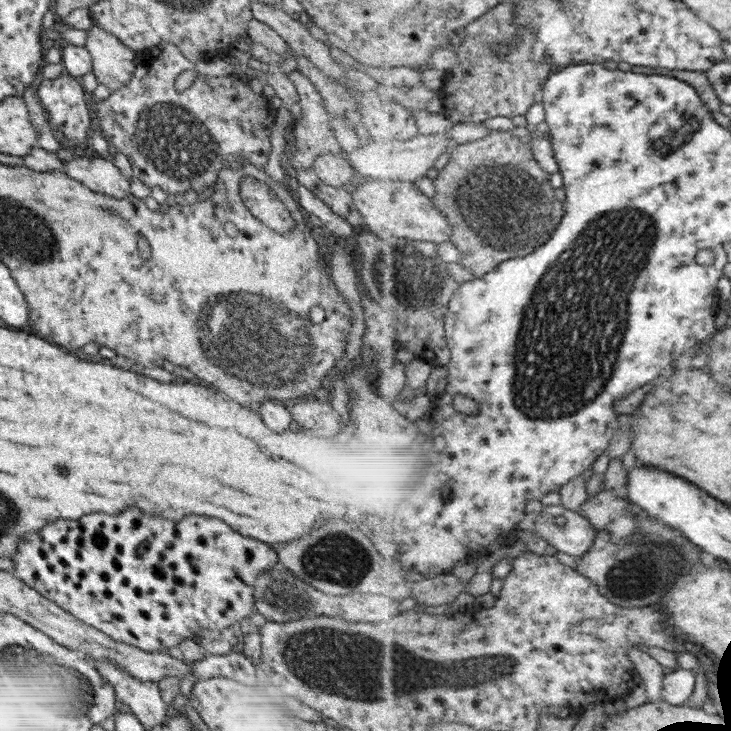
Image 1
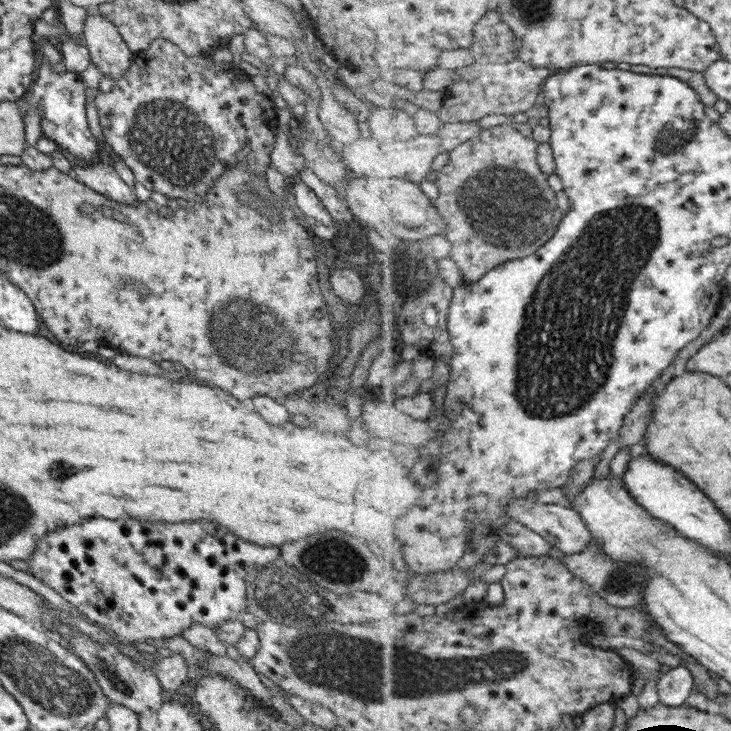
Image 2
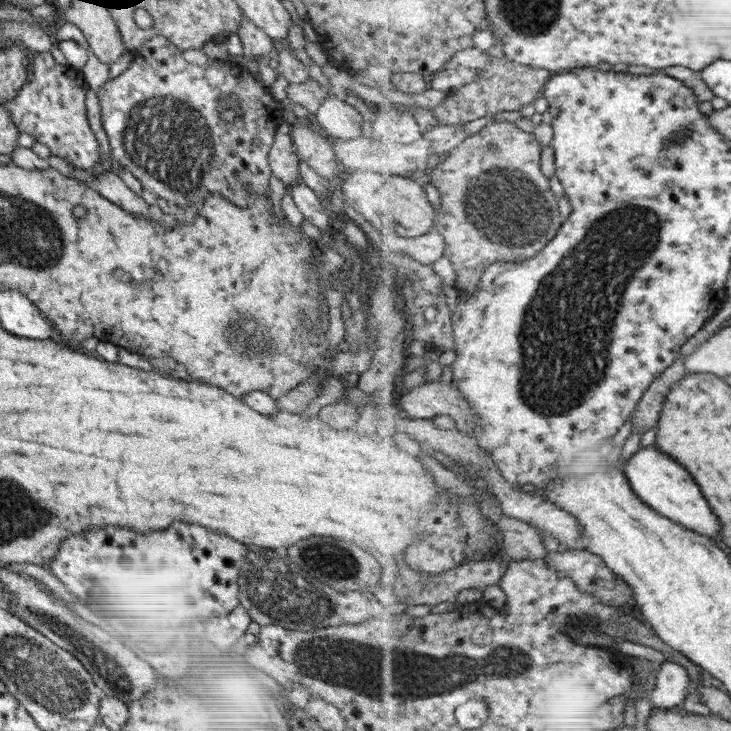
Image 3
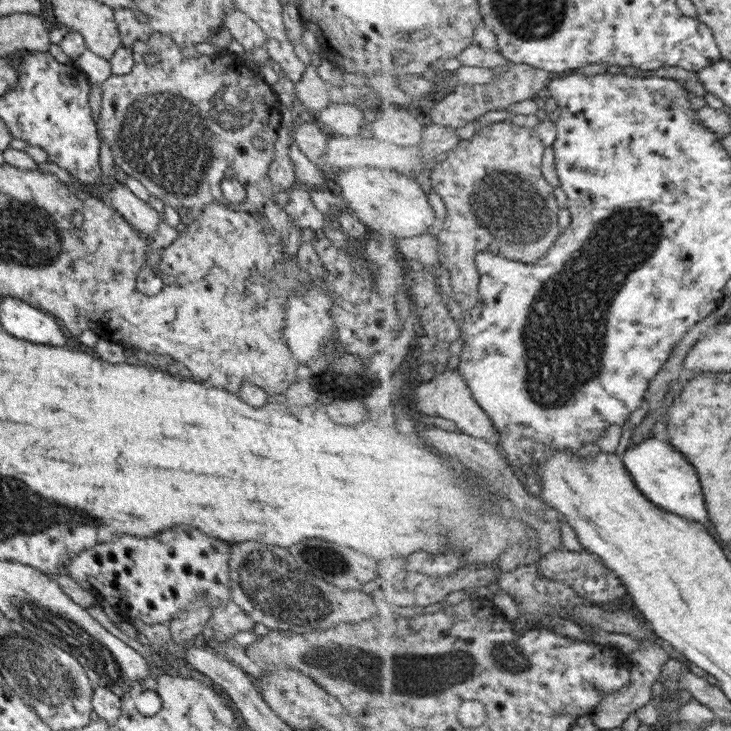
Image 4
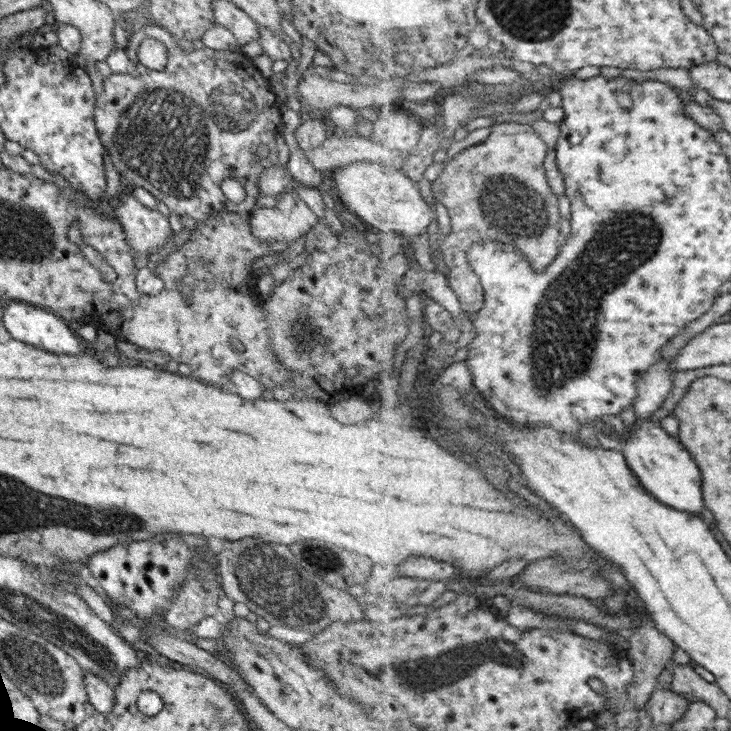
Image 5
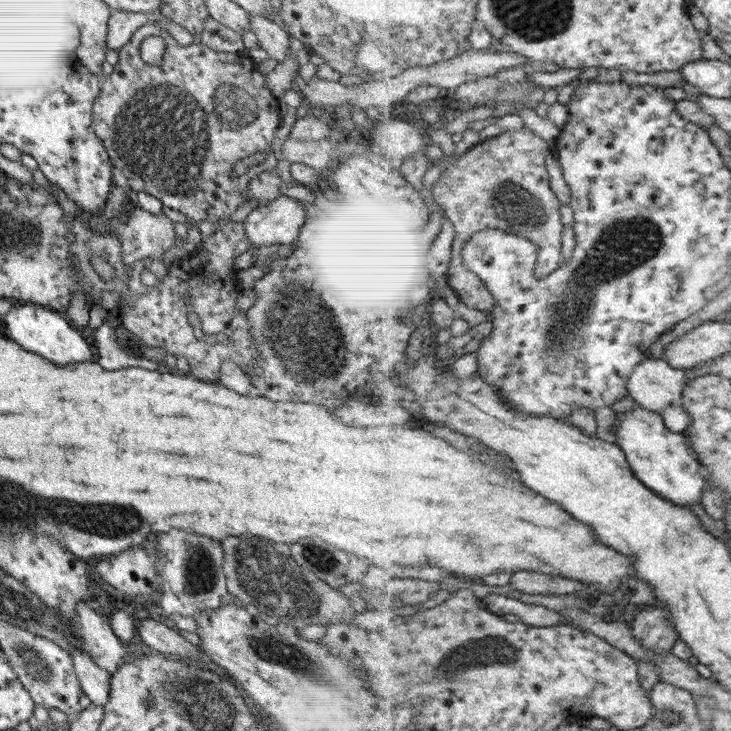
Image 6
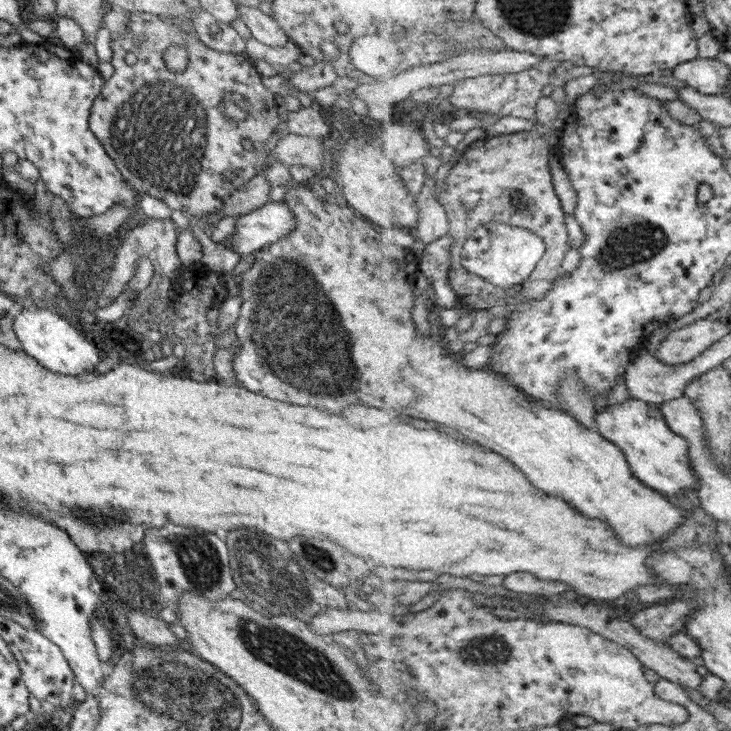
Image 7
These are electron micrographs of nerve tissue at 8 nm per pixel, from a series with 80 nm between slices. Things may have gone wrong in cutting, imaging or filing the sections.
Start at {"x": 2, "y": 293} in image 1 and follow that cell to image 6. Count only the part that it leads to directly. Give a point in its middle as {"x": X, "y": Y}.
{"x": 35, "y": 329}

